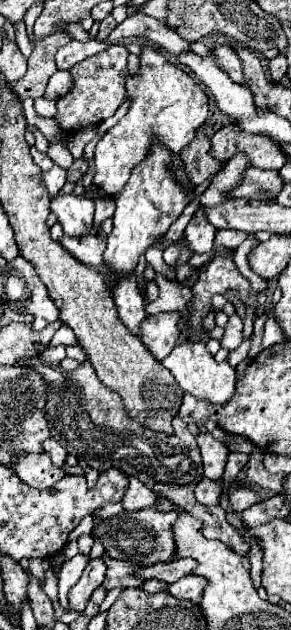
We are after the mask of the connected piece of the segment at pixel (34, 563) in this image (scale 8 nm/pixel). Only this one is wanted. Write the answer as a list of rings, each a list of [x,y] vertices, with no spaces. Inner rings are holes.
[[[34,558],[29,560],[29,570],[39,579],[41,584],[44,581],[45,571],[50,567],[48,559]]]

